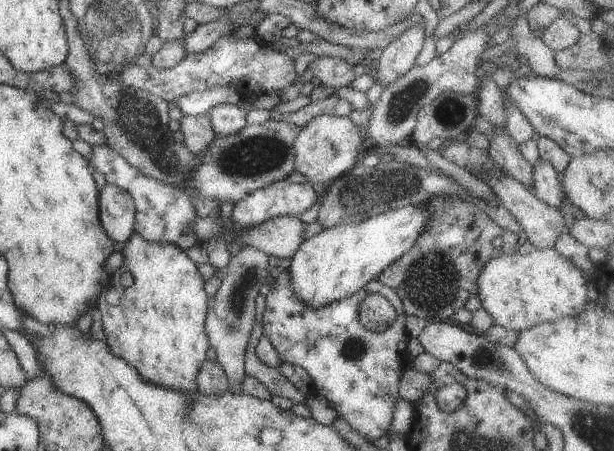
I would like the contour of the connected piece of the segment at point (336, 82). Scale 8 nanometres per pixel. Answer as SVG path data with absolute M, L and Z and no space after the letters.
M315 56L307 69L328 87L336 90L350 86L360 71L345 59L330 56Z

